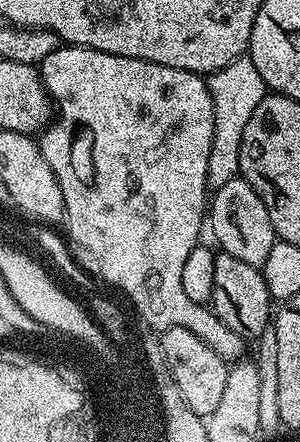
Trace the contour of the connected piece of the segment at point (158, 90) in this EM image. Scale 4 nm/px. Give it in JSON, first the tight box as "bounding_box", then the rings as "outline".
{"bounding_box":[38,46,214,306],"outline":[[[58,46],[45,60],[38,65],[40,81],[44,83],[49,97],[54,101],[54,122],[39,133],[38,143],[42,158],[50,166],[64,199],[64,219],[62,228],[68,231],[66,241],[71,249],[76,263],[87,268],[96,268],[97,274],[105,285],[113,284],[121,288],[123,295],[129,301],[134,294],[162,294],[168,298],[174,290],[176,306],[188,304],[182,302],[186,298],[182,290],[182,266],[190,250],[201,243],[200,227],[206,224],[206,209],[210,204],[210,189],[208,186],[208,159],[214,142],[214,102],[210,98],[208,81],[201,73],[178,70],[174,66],[158,66],[154,62],[146,62],[138,58],[126,58],[118,54],[106,54],[102,50],[81,48],[79,46]]]}

